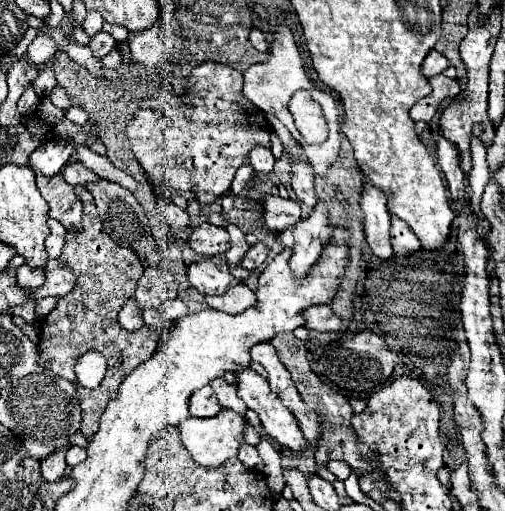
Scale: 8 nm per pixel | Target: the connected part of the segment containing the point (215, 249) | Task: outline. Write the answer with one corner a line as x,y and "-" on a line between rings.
203,223
201,227
191,229
187,245
193,251
205,255
205,257
213,257
213,255
229,251
231,241
229,241
229,233
223,227
215,227
211,223

